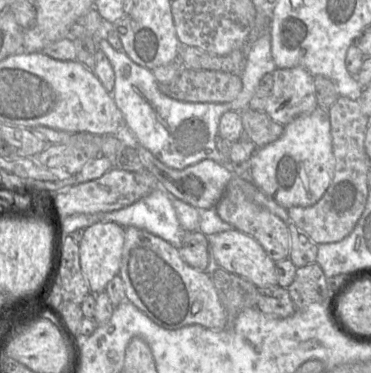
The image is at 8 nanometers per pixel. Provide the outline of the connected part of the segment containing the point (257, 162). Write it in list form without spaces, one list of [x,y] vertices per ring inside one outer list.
[[[318,106],[313,112],[297,117],[284,126],[280,138],[258,148],[257,154],[251,160],[251,176],[255,185],[285,209],[292,206],[308,207],[314,205],[321,199],[332,181],[335,159],[327,110]]]

